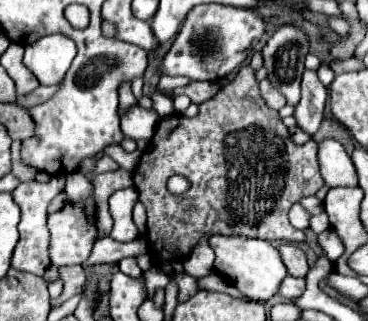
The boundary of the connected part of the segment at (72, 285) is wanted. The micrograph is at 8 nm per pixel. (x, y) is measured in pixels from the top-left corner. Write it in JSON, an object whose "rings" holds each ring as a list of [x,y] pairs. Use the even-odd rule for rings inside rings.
{"rings":[[[62,266],[60,268],[60,278],[64,282],[64,292],[58,300],[68,300],[70,296],[82,292],[82,284],[86,280],[82,266]]]}

